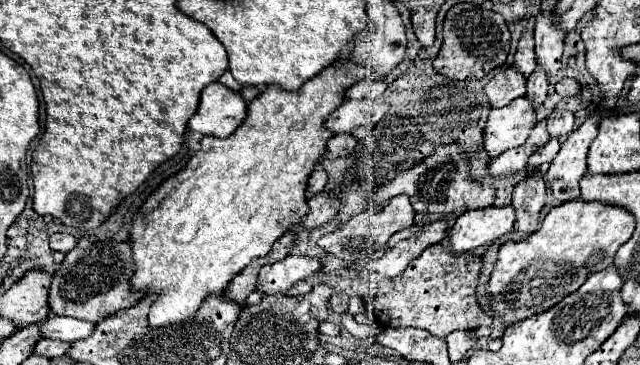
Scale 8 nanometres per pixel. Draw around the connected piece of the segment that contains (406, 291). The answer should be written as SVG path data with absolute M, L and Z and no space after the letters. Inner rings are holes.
M435 244L411 260L409 266L397 278L381 278L381 300L369 306L373 316L389 328L421 328L437 338L445 338L455 330L475 330L479 326L491 326L487 316L475 298L477 276L481 270L481 258L473 254L453 256L443 246ZM395 292L395 296L393 296ZM427 296L427 298L425 298Z

